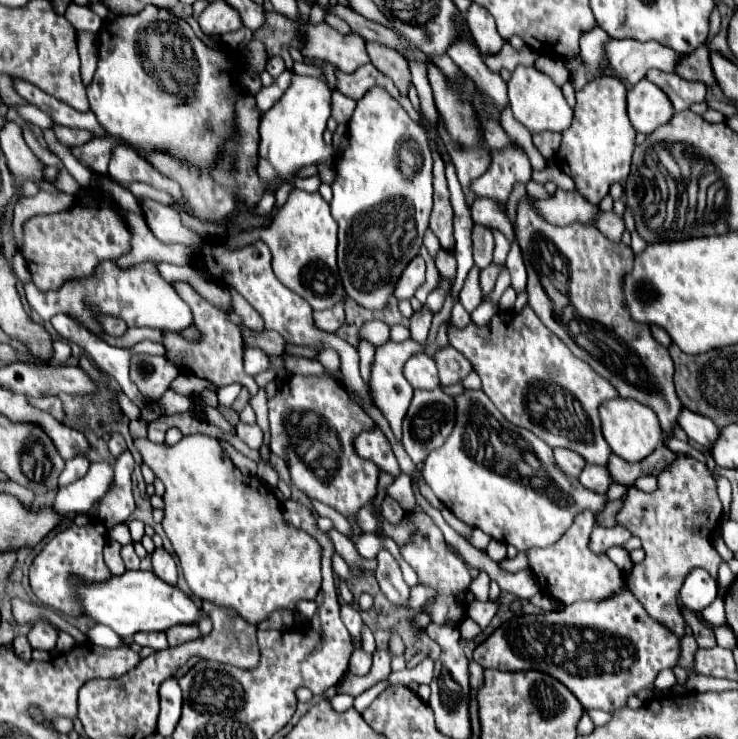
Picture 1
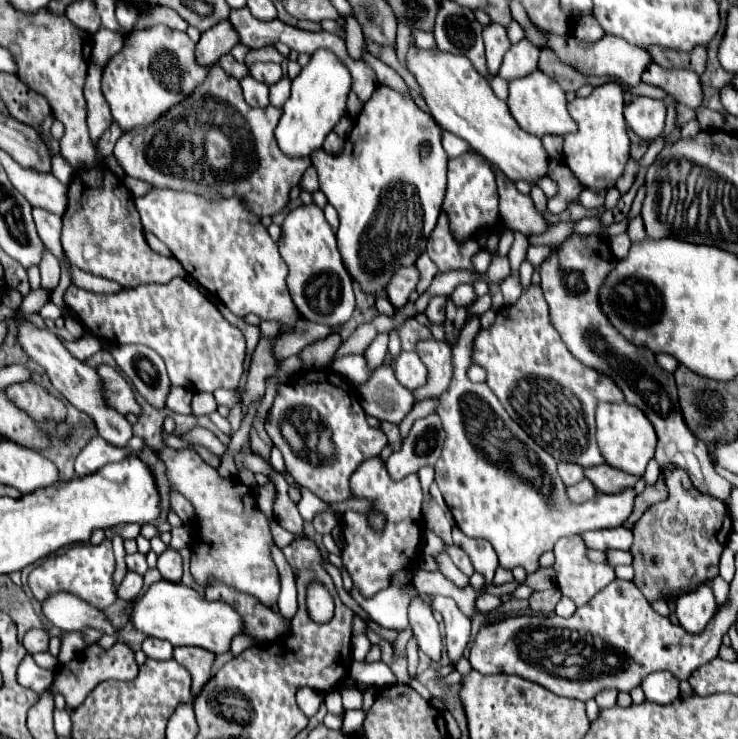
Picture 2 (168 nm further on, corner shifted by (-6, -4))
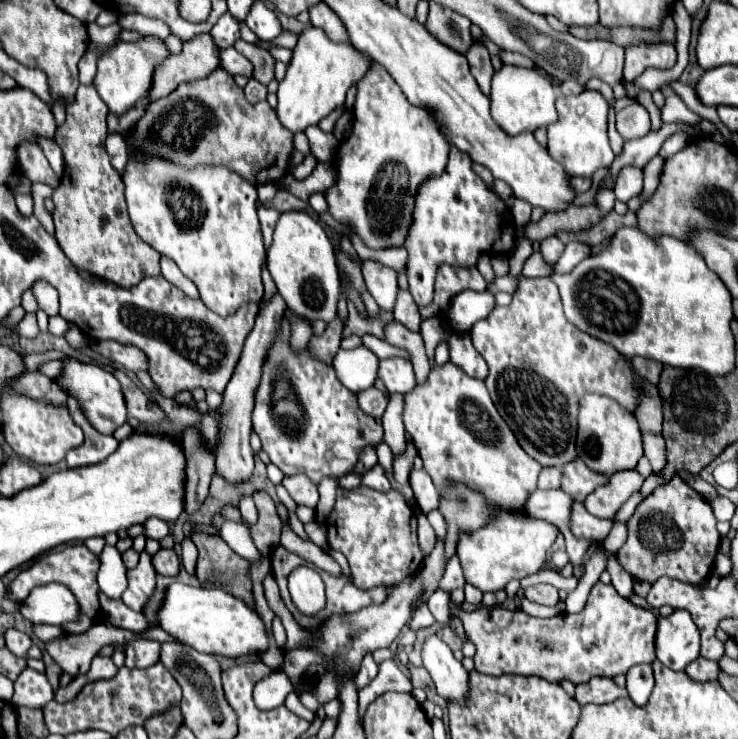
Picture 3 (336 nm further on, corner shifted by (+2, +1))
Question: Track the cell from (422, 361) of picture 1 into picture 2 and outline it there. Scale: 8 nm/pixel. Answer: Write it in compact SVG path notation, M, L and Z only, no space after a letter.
M402 351L394 361L396 379L400 381L400 385L408 387L410 391L424 385L426 373L428 371L424 371L424 363L420 363L420 357L414 351L410 351L410 353Z

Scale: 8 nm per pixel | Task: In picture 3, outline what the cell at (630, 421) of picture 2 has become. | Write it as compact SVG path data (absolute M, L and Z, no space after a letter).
M586 394L580 402L576 448L578 448L578 458L586 462L588 468L612 476L620 470L636 468L638 460L642 458L642 432L634 414L620 408L618 402L614 402L608 396Z

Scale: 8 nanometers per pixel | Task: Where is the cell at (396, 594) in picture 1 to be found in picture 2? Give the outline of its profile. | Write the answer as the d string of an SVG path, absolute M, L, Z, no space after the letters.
M416 597L416 599L412 599L412 605L408 609L408 617L410 617L410 625L414 629L414 637L418 639L420 649L434 663L438 663L442 659L444 643L442 643L440 627L436 623L436 619L432 617L432 609L430 607L424 607L420 603L420 597Z

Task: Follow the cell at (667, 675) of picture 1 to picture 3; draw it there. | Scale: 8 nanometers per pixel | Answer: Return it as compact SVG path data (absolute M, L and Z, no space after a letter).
M650 664L632 666L632 670L628 670L628 674L626 674L626 690L628 690L628 696L638 706L644 706L654 690L652 666Z

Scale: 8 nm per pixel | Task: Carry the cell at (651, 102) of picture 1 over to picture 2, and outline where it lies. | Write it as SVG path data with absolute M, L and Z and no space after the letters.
M636 97L624 109L624 119L628 127L642 139L656 139L664 131L666 105L650 97Z

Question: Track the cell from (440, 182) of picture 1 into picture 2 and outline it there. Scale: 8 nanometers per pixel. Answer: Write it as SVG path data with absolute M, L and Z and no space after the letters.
M442 213L426 247L426 253L436 263L438 273L446 273L452 269L474 271L472 257L478 251L480 251L480 245L476 243L476 239L468 239L464 247L458 247L456 239L452 239L452 233L448 231L448 219L444 219L444 213Z

